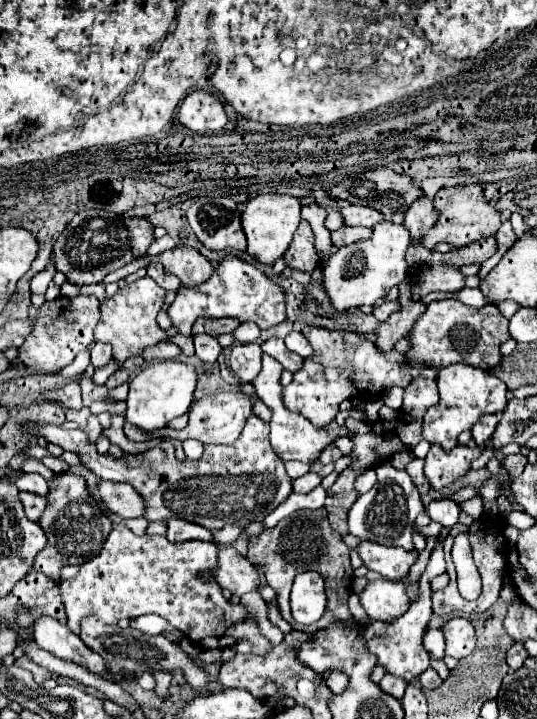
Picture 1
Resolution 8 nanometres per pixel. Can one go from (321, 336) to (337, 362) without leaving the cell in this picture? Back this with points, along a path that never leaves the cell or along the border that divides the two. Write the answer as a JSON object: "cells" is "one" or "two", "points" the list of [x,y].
{"cells":"one","points":[[333,349]]}

